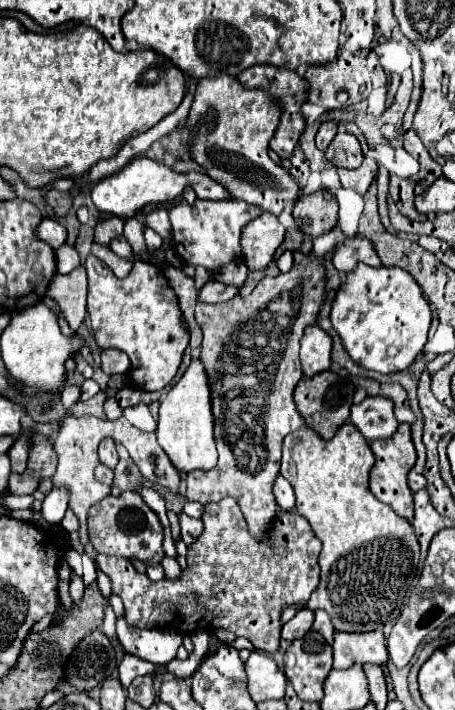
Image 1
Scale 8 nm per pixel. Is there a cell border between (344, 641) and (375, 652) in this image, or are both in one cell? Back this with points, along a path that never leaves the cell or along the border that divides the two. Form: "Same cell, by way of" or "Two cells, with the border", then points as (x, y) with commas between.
Same cell, by way of (360, 652)

